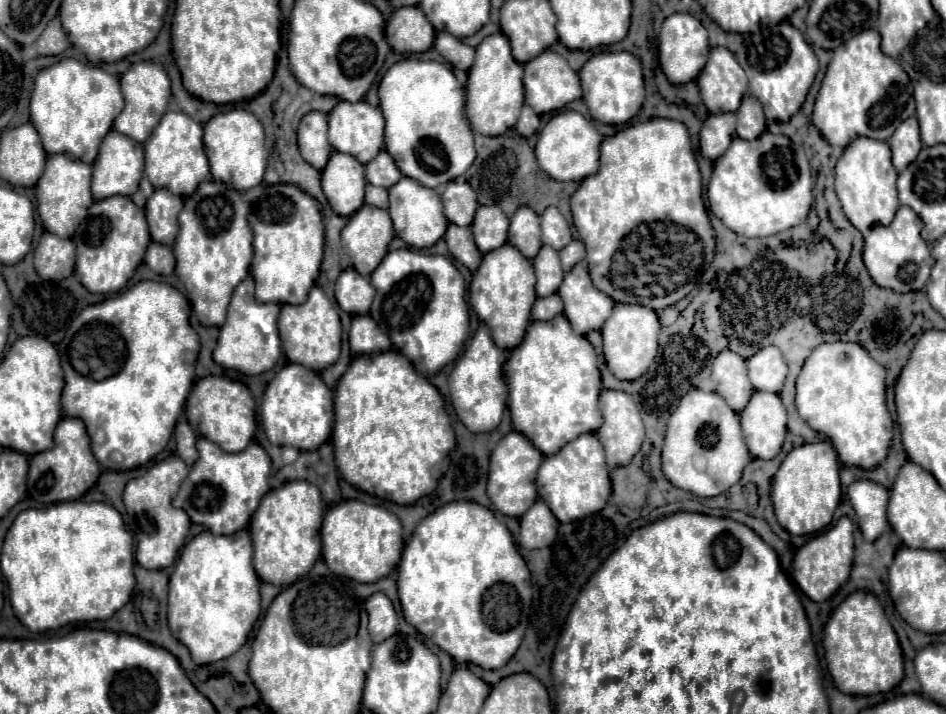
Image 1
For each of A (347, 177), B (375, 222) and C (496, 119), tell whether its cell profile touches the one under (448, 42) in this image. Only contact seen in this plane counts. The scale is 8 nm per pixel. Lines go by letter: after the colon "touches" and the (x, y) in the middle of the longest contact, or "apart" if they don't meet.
A: apart
B: apart
C: touches (473, 60)

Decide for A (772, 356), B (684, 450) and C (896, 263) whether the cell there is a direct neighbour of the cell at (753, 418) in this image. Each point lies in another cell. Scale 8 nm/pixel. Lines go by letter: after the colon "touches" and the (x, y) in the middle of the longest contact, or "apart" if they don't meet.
A: touches (767, 391)
B: touches (742, 436)
C: apart

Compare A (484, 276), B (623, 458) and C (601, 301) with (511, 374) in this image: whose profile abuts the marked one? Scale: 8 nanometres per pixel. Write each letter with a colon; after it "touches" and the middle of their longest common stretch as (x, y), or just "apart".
A: touches (522, 339)
B: touches (600, 410)
C: touches (571, 326)

